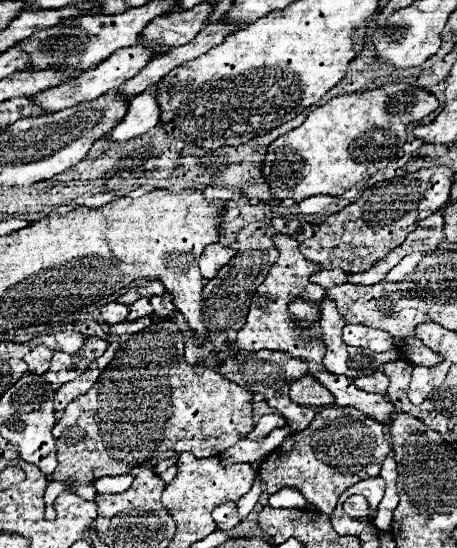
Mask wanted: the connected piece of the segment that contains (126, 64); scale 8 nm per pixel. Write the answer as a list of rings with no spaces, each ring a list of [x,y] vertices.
[[[135,45],[135,47],[127,47],[127,49],[119,49],[115,51],[115,55],[111,55],[111,59],[105,59],[103,63],[99,63],[99,67],[83,71],[79,77],[69,79],[67,83],[59,83],[59,87],[51,87],[51,91],[41,91],[39,95],[33,95],[33,103],[41,107],[43,113],[55,113],[59,109],[67,109],[67,107],[75,107],[83,101],[91,101],[97,99],[101,95],[105,95],[111,89],[121,87],[127,79],[135,77],[139,69],[143,69],[147,65],[147,61],[153,57],[151,45],[143,47],[143,45]]]

